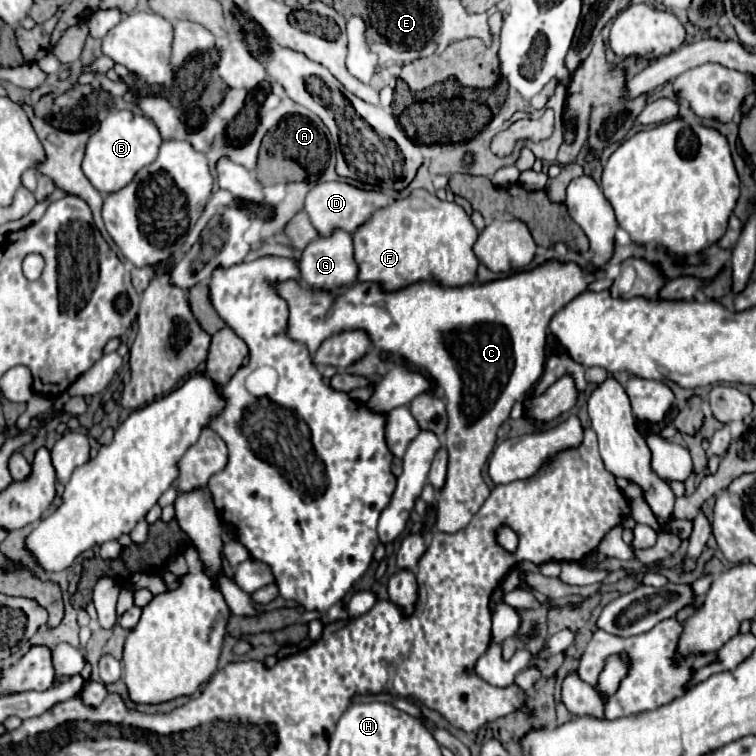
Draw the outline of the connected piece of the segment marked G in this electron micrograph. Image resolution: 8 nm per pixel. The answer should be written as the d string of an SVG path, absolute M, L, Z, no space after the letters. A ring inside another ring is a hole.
M334 229L332 235L328 237L318 237L306 245L300 257L300 277L312 285L312 287L324 287L324 289L334 289L340 285L352 285L356 281L358 265L352 257L352 235L346 233L344 229Z

